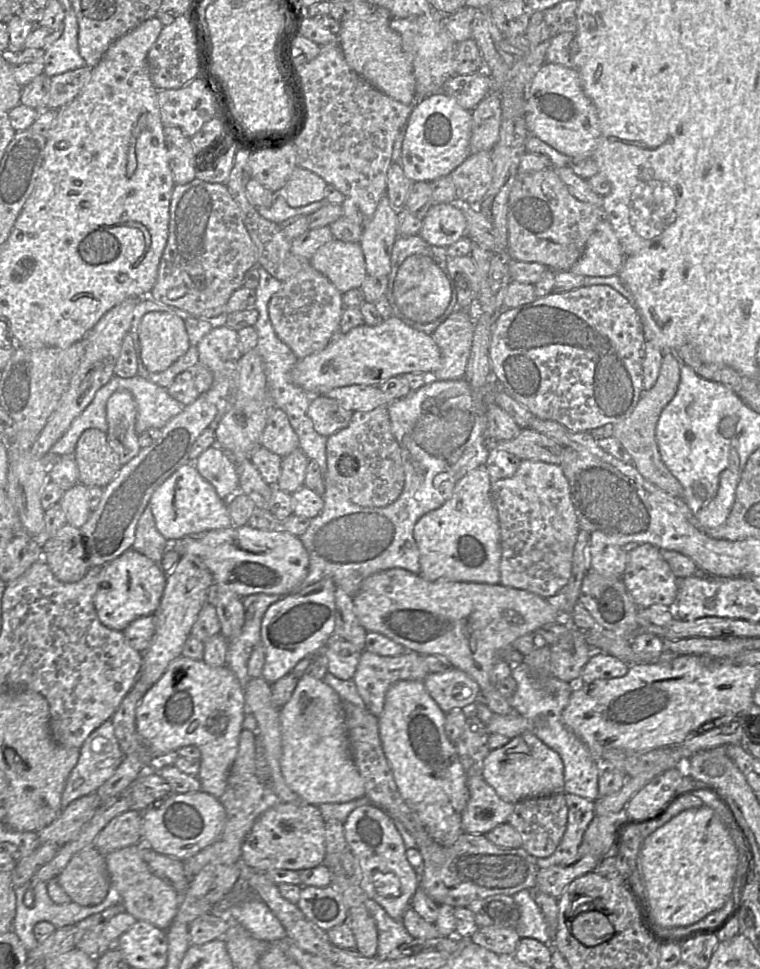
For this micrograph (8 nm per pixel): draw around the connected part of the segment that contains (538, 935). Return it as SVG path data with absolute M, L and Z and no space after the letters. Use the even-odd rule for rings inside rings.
M521 890L512 897L520 910L520 918L515 928L520 937L534 938L542 943L551 944L553 937L550 927L530 890Z

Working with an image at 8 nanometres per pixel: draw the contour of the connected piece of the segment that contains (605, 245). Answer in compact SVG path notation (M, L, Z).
M600 219L590 235L581 257L569 272L581 276L617 275L624 263L624 252L606 219Z

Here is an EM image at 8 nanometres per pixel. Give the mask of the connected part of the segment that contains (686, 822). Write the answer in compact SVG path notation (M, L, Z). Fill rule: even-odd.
M708 806L680 813L648 836L637 857L644 893L639 894L649 926L657 931L672 931L693 925L721 909L732 895L739 875L740 851L730 828Z

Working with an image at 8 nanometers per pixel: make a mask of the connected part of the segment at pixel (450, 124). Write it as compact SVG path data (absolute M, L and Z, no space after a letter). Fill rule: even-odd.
M442 92L410 106L413 108L405 125L399 163L405 176L413 182L431 182L447 176L470 155L472 112Z

